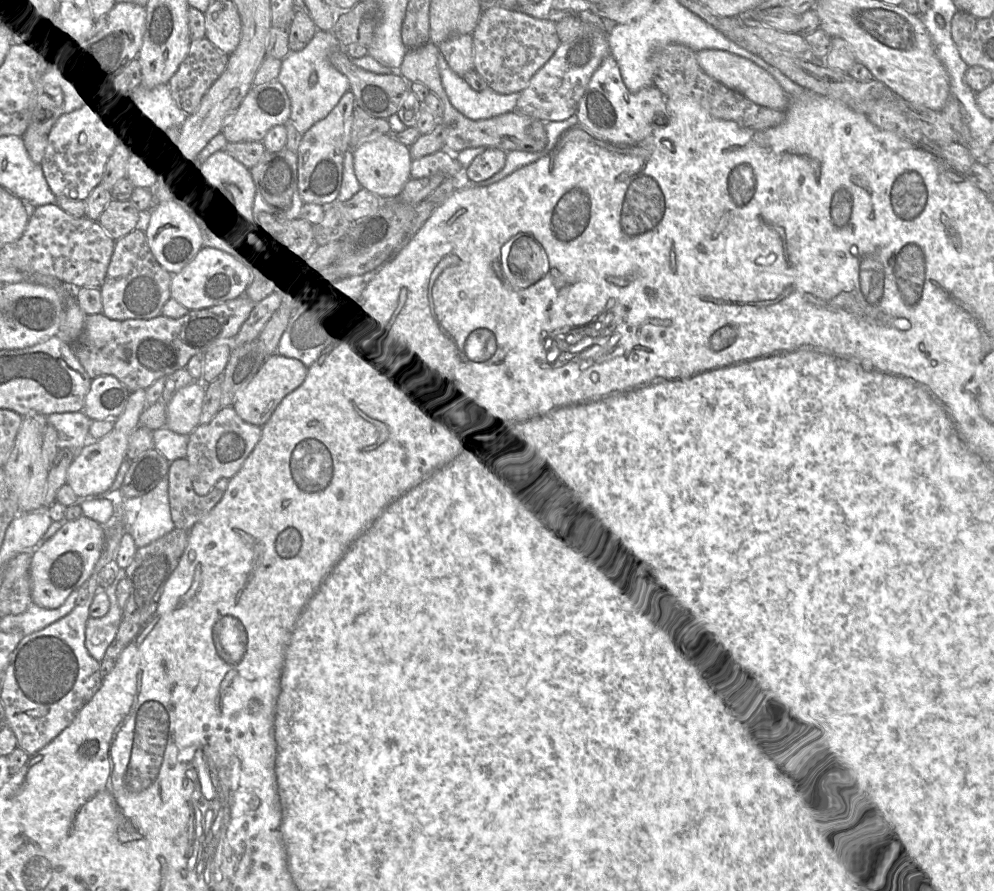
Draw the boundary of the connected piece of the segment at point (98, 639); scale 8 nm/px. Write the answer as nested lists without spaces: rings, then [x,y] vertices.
[[[118,568],[112,584],[104,588],[109,598],[109,610],[100,618],[89,617],[85,629],[85,646],[89,654],[101,662],[105,657],[108,646],[115,640],[120,622],[122,620],[122,609],[116,598],[118,583],[126,577],[125,568]]]

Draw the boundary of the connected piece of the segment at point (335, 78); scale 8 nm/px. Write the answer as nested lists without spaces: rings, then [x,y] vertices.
[[[318,30],[304,49],[290,52],[282,60],[277,80],[290,99],[290,121],[301,135],[324,119],[337,105],[342,95],[350,90],[348,78],[328,61],[329,54],[342,47],[332,31]]]

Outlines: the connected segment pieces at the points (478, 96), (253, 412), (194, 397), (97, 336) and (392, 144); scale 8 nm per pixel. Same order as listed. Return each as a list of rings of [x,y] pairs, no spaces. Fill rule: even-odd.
[[[439,54],[437,64],[450,103],[467,118],[486,119],[516,110],[518,92],[502,94],[491,88],[476,91],[450,69],[442,54]]]
[[[277,352],[267,357],[252,380],[237,394],[233,408],[245,422],[262,427],[272,416],[280,402],[305,380],[308,367],[301,361]]]
[[[193,381],[181,388],[166,402],[166,425],[169,430],[189,436],[200,424],[205,396],[203,381]]]
[[[246,295],[199,310],[190,310],[183,317],[173,319],[159,315],[152,319],[112,320],[104,314],[87,315],[81,335],[73,344],[74,353],[91,379],[111,375],[116,377],[131,393],[146,389],[156,380],[167,377],[187,366],[191,357],[205,353],[217,343],[231,341],[249,317],[255,303]]]
[[[390,133],[361,144],[353,150],[353,156],[355,175],[361,187],[382,200],[398,198],[411,178],[412,157],[409,148],[395,140]]]

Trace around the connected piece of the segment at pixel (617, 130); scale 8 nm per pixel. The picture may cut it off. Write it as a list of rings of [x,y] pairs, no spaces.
[[[609,55],[592,74],[580,100],[578,126],[588,130],[598,140],[617,146],[631,146],[641,142],[666,119],[666,98],[655,86],[632,93],[625,86],[619,66]]]

